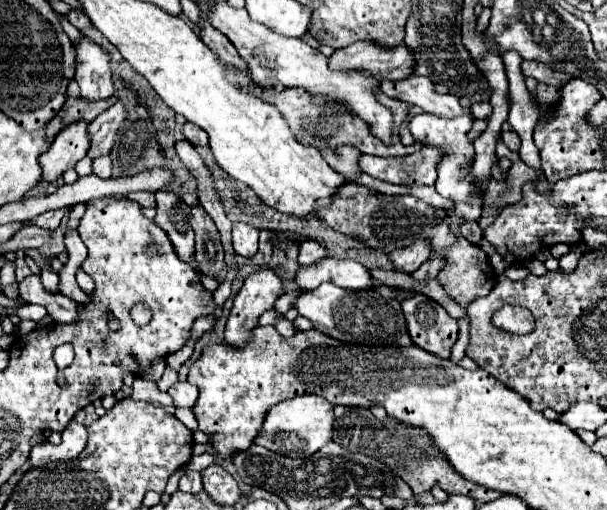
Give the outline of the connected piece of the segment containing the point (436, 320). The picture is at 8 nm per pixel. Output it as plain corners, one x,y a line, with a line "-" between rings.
414,293
412,297
404,299
402,311
406,315
412,341
420,349
448,359
450,349
458,337
458,321
452,319
434,299
422,293

